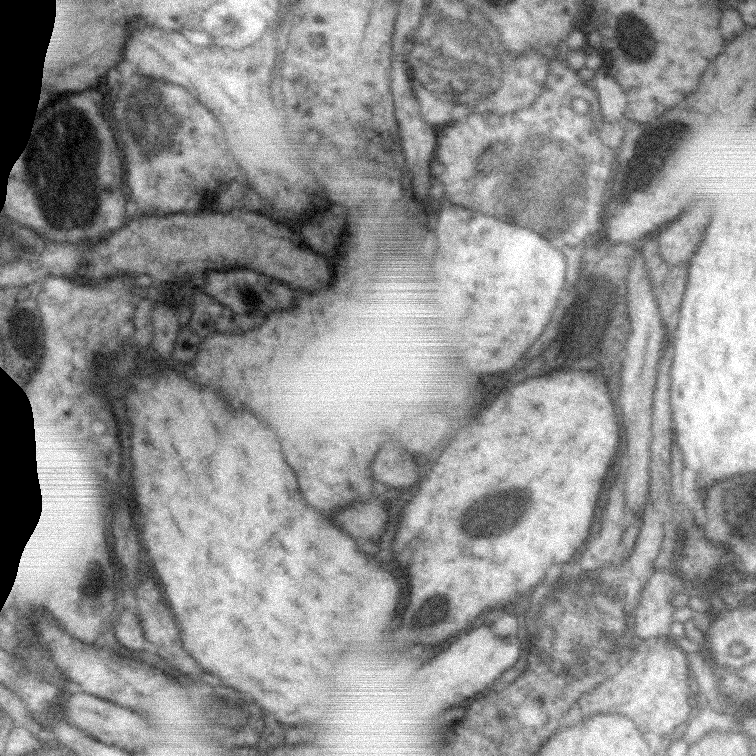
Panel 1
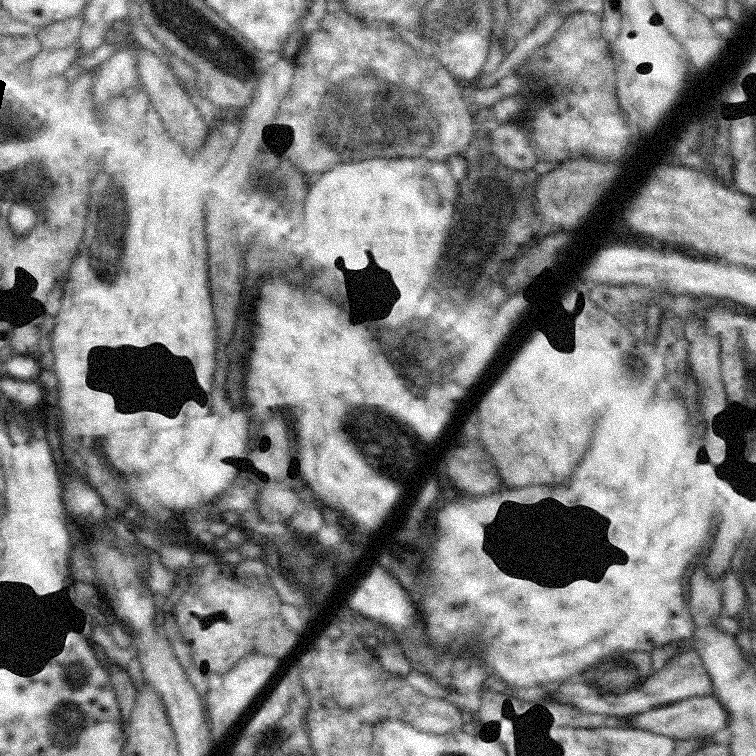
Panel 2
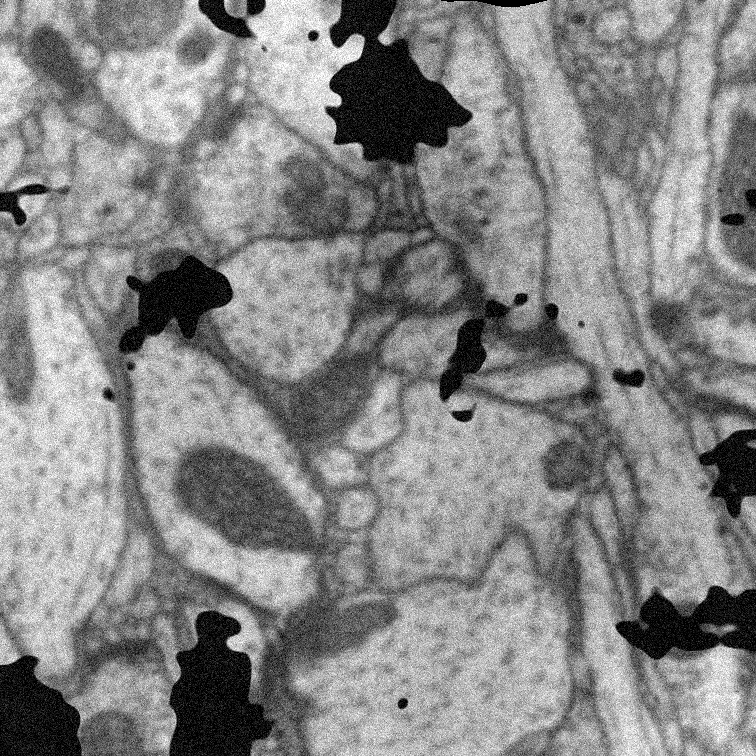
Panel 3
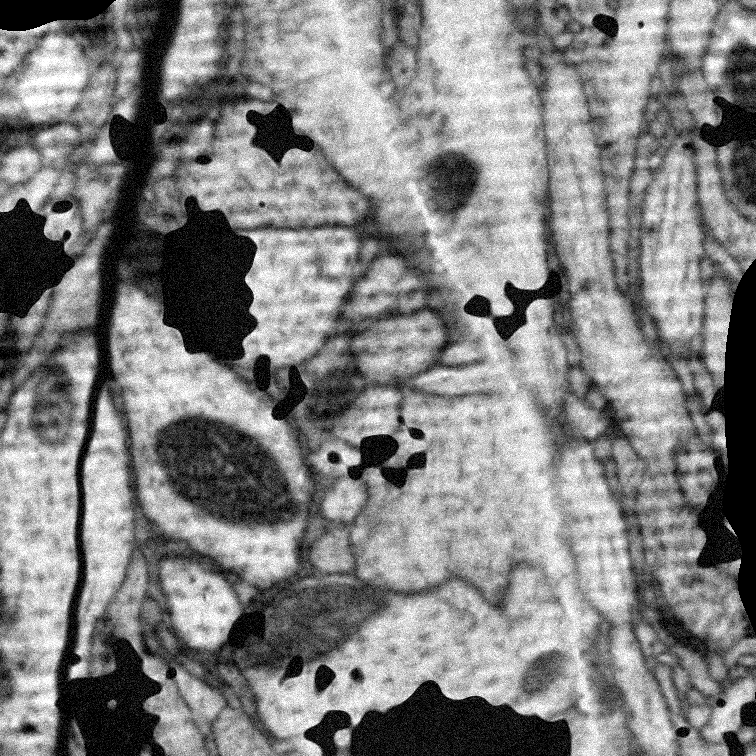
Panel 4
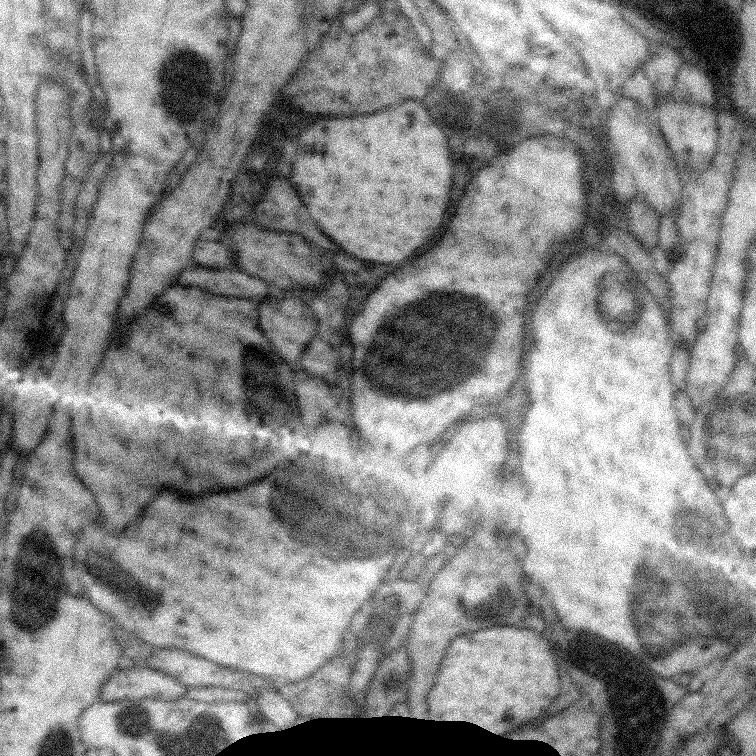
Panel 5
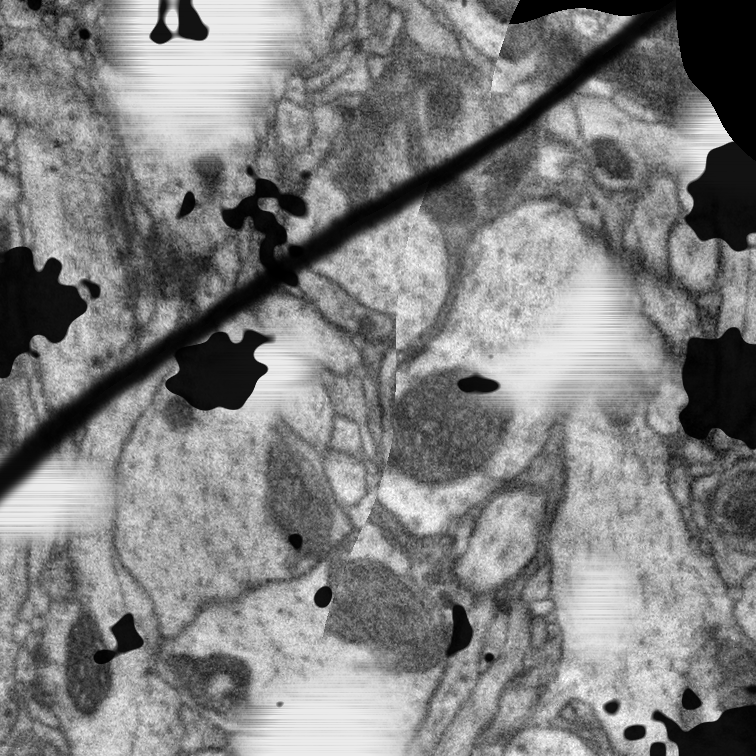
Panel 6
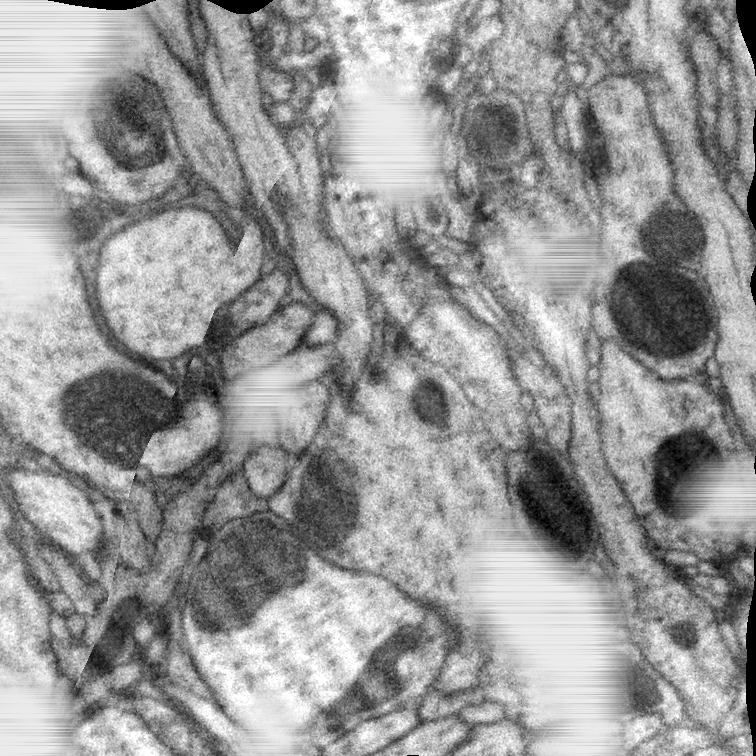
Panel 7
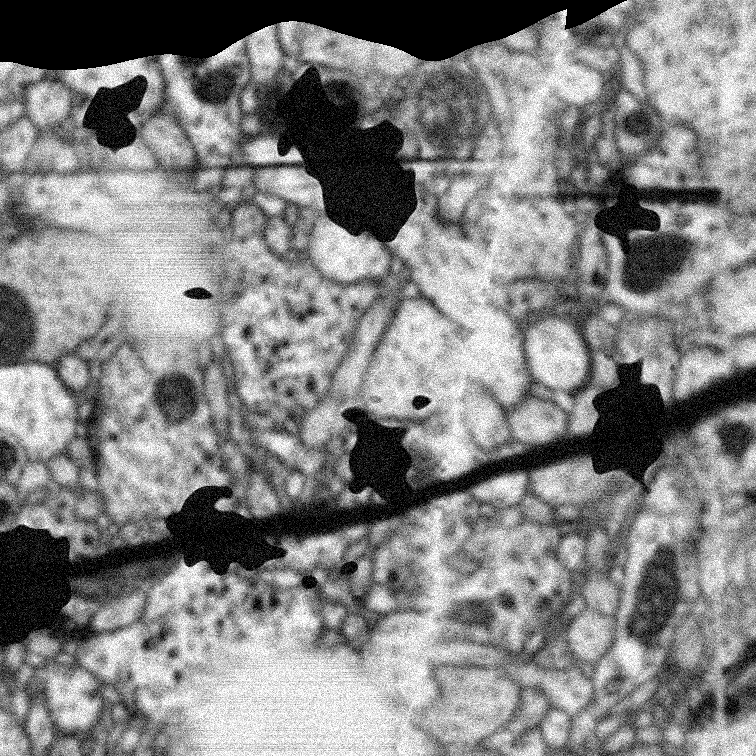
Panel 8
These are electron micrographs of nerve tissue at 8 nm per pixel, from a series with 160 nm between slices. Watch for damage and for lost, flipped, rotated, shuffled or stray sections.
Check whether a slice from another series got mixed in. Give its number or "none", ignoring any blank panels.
8

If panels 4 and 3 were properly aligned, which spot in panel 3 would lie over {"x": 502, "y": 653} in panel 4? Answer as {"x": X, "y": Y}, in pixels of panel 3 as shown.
{"x": 489, "y": 666}

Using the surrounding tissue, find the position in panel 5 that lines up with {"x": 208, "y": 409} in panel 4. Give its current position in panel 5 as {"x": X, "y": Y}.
{"x": 430, "y": 296}

